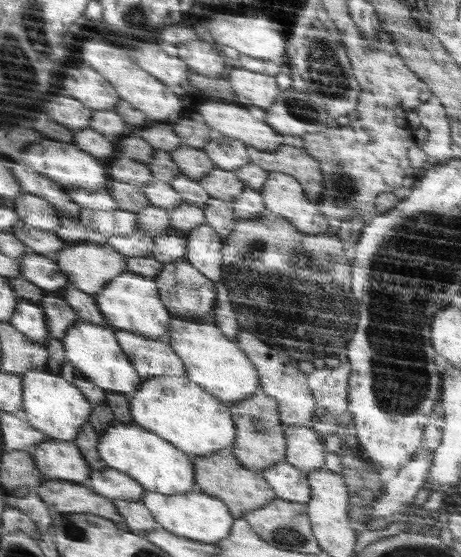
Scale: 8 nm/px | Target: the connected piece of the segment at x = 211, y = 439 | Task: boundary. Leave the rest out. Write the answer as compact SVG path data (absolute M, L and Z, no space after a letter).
M162 376L143 382L131 399L131 419L194 457L229 449L237 436L230 405L183 377Z

